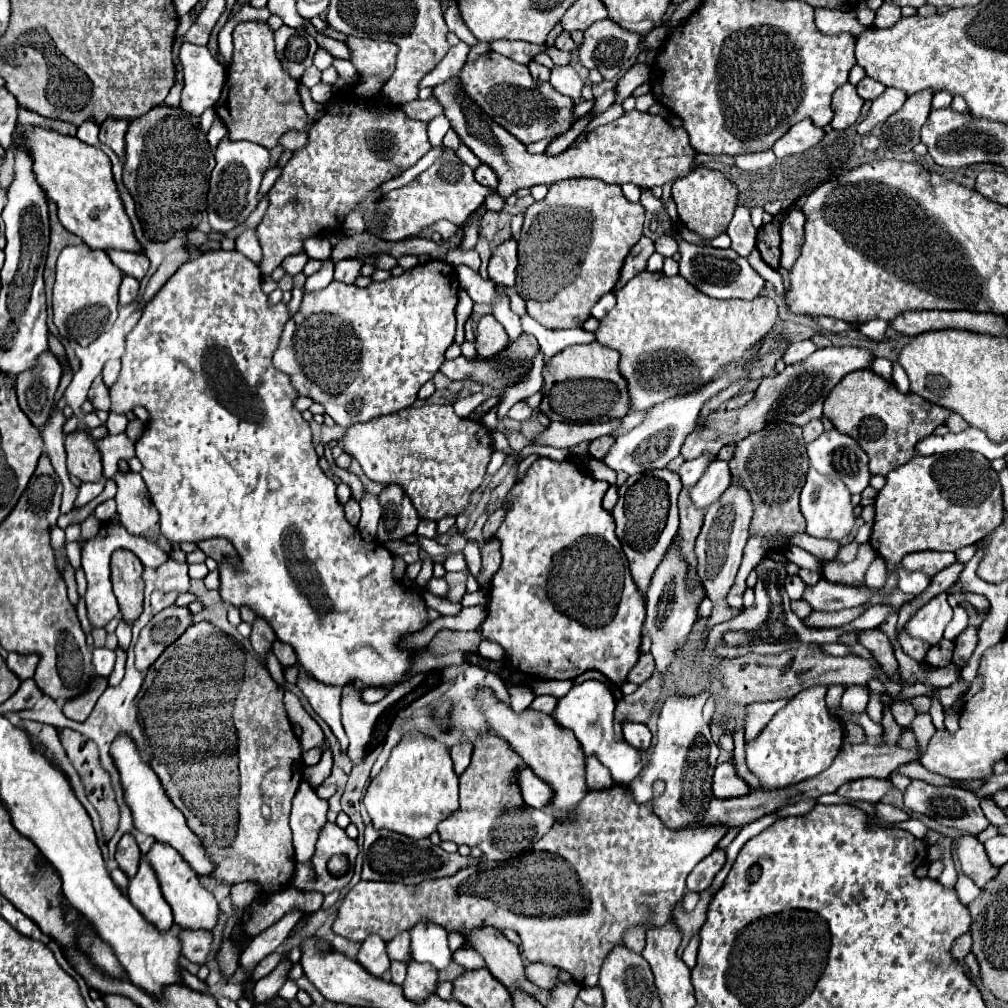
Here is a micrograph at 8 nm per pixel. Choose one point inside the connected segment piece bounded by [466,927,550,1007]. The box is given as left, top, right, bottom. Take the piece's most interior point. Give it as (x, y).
(503, 959)

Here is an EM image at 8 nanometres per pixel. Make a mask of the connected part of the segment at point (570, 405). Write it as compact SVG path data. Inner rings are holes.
M600 343L570 345L556 353L542 369L542 401L540 413L550 421L568 423L604 423L608 419L620 419L628 411L626 381L618 371L618 351Z

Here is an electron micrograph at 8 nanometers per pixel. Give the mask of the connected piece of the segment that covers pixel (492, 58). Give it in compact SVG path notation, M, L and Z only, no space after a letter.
M494 51L466 63L460 71L460 83L468 97L476 101L490 117L494 107L494 121L524 145L536 143L544 137L558 137L566 133L576 121L576 117L572 115L574 101L570 97L560 95L550 83L534 81L526 65L520 65Z

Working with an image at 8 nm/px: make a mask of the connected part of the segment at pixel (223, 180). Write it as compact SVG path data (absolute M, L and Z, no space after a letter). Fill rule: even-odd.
M222 139L216 147L216 167L210 177L210 191L208 191L208 219L212 231L228 233L230 229L244 225L248 215L258 205L258 191L262 177L270 165L270 151L248 141L230 141Z

